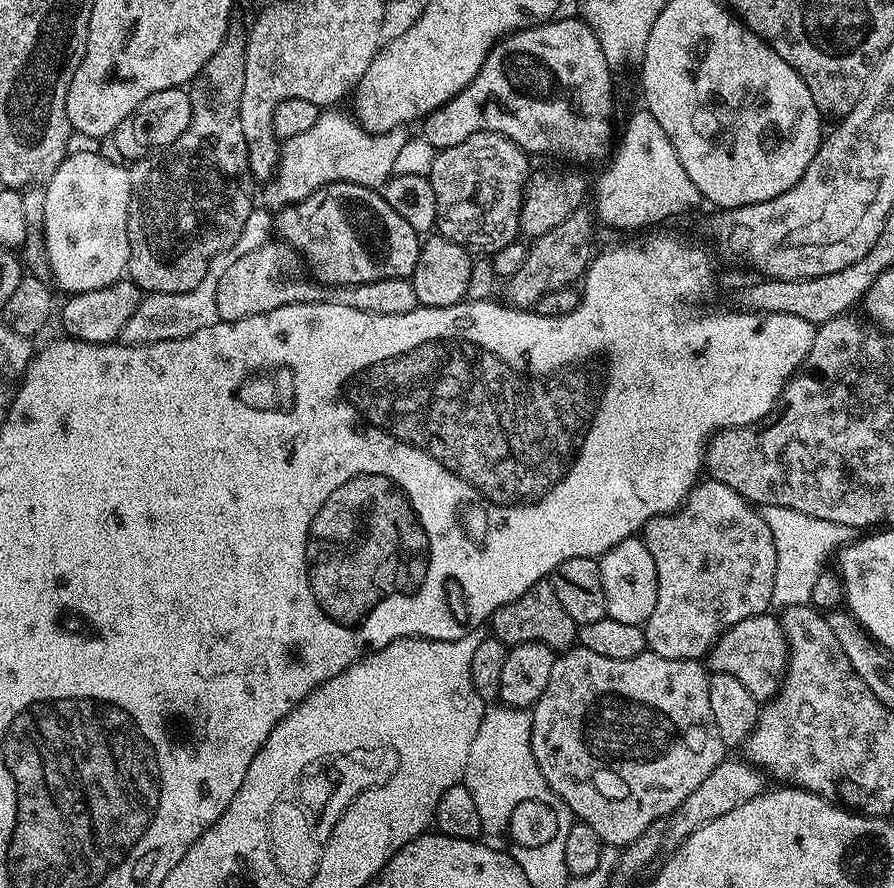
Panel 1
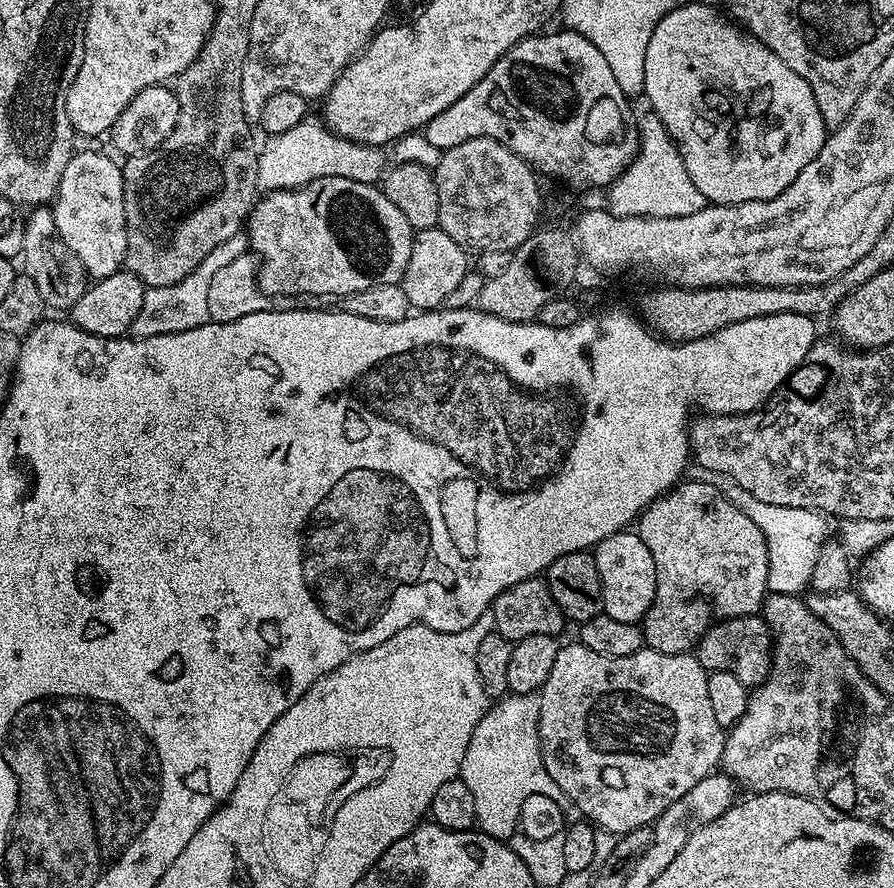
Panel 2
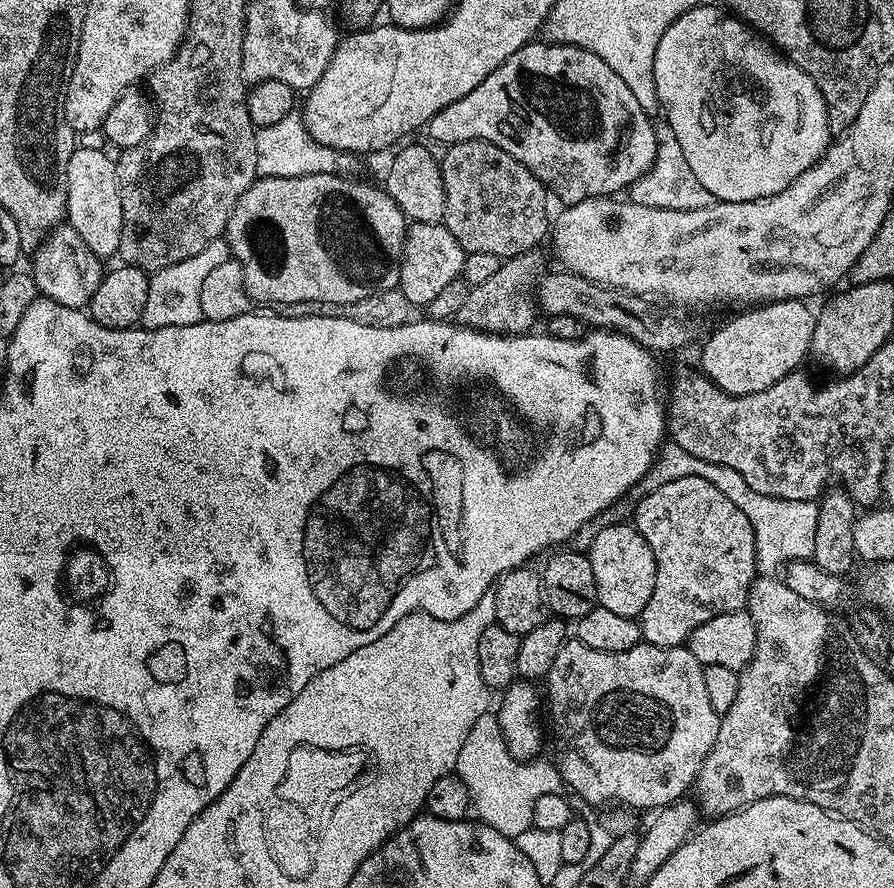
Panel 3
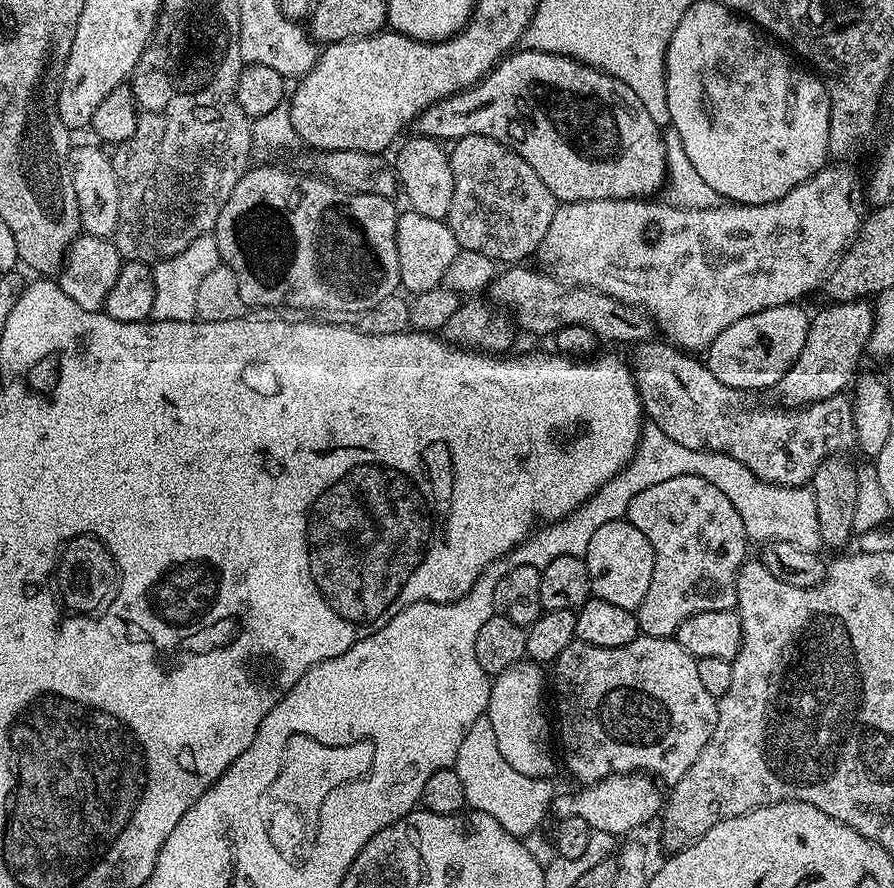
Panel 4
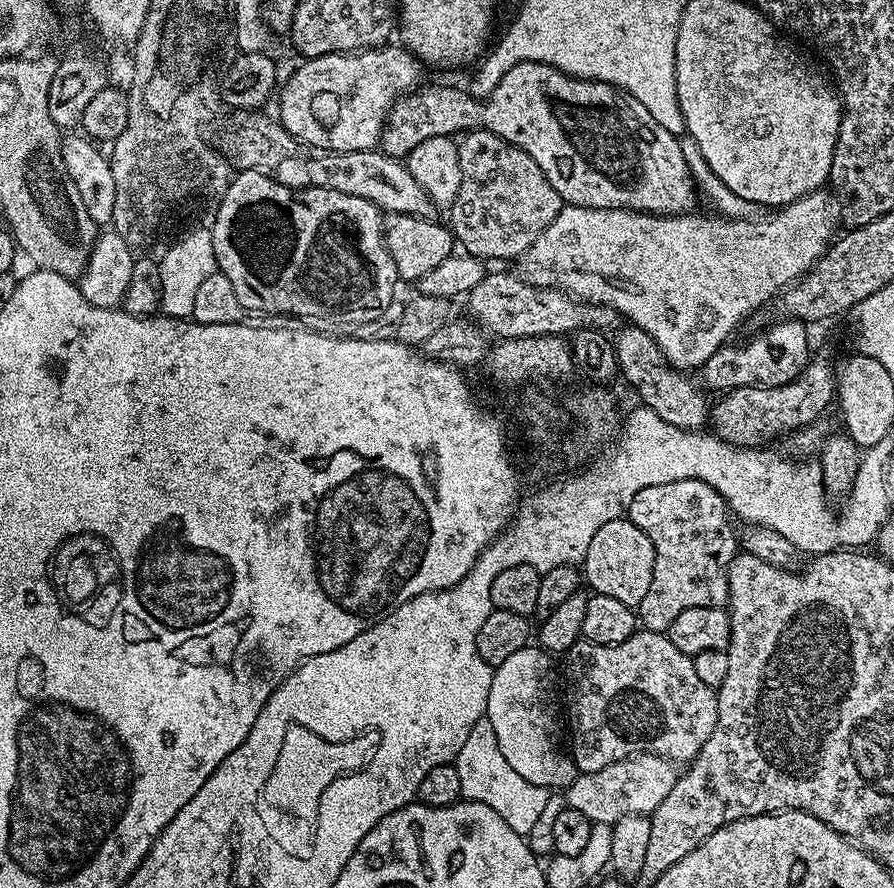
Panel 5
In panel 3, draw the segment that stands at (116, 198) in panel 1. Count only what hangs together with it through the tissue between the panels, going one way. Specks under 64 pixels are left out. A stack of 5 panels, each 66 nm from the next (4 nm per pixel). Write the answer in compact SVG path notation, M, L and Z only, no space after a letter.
M77 146L68 163L67 223L82 238L92 253L101 258L115 257L122 238L122 198L118 194L118 178L113 157L100 148Z

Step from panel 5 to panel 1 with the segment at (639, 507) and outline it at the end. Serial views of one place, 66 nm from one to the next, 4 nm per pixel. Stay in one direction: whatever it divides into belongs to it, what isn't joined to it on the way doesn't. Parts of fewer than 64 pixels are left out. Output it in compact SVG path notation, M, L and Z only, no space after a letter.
M711 478L701 479L695 488L688 491L688 497L684 499L684 503L675 512L668 512L665 516L652 516L647 520L642 529L642 539L654 558L654 570L658 570L658 598L654 602L654 611L642 626L644 637L648 643L647 651L658 654L662 658L703 661L711 652L712 647L716 645L716 639L727 628L746 618L765 615L772 608L774 574L776 573L774 534L770 534L770 526L766 526L766 522L760 517L759 511L747 500L742 499L734 490L730 490L730 486Z

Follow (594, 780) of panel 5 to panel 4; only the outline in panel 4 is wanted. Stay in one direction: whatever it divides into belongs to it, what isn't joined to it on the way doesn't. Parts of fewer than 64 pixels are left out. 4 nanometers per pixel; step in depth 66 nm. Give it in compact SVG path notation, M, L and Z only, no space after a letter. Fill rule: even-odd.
M617 774L597 780L595 784L581 787L581 792L560 792L551 803L550 812L556 815L557 821L566 818L586 818L594 831L606 831L615 838L624 838L635 828L648 823L662 808L662 796L652 785L649 775ZM628 832L628 833L627 833Z

